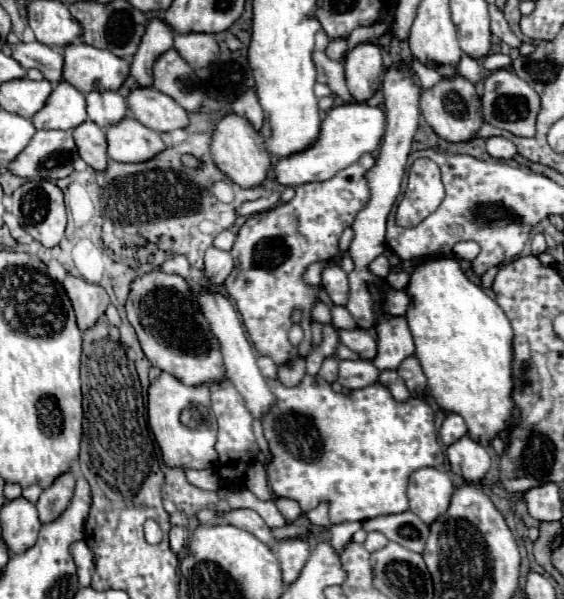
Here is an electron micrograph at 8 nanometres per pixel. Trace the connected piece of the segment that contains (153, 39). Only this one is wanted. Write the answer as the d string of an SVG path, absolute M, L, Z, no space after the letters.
M153 17L145 27L145 37L131 61L131 75L139 81L139 85L151 85L151 65L153 61L173 47L175 31L161 19Z

